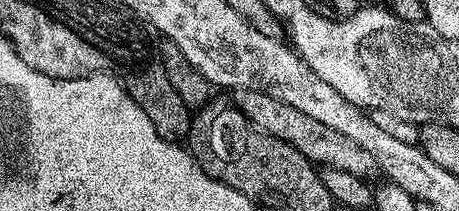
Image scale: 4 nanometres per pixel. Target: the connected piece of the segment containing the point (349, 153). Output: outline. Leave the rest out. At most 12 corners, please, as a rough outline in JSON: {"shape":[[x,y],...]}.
{"shape":[[238,90],[252,126],[291,144],[318,167],[368,179],[375,156],[320,120]]}

